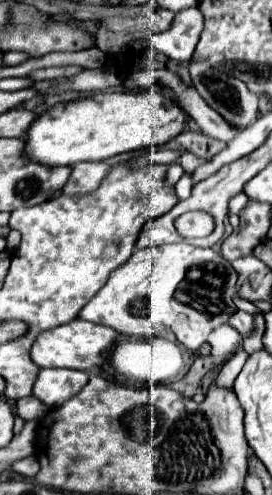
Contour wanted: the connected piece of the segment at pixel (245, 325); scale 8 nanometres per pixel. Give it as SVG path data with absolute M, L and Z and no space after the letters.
M237 310L237 312L235 312L235 316L233 316L233 318L229 318L229 324L231 324L233 328L237 328L241 336L249 336L249 334L251 334L251 330L253 330L253 316L251 316L251 314L247 314L247 312Z

